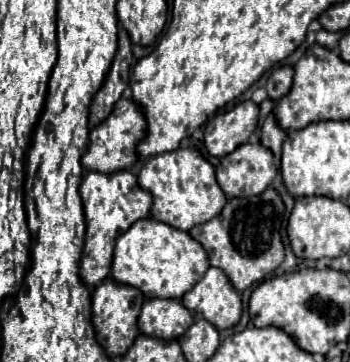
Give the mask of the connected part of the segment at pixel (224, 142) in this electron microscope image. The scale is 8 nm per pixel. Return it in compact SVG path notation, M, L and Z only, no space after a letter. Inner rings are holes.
M241 101L233 109L213 117L205 127L205 147L215 157L225 157L239 145L247 143L255 131L259 119L259 107L253 101Z

